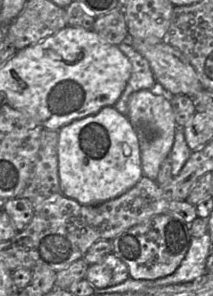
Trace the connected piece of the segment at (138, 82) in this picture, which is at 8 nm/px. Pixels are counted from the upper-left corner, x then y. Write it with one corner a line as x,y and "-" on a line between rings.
128,40
120,43
118,47
130,60
132,74
123,93
113,107
119,113
128,117
128,101
131,94
143,89
152,91
156,79
148,61
133,48

